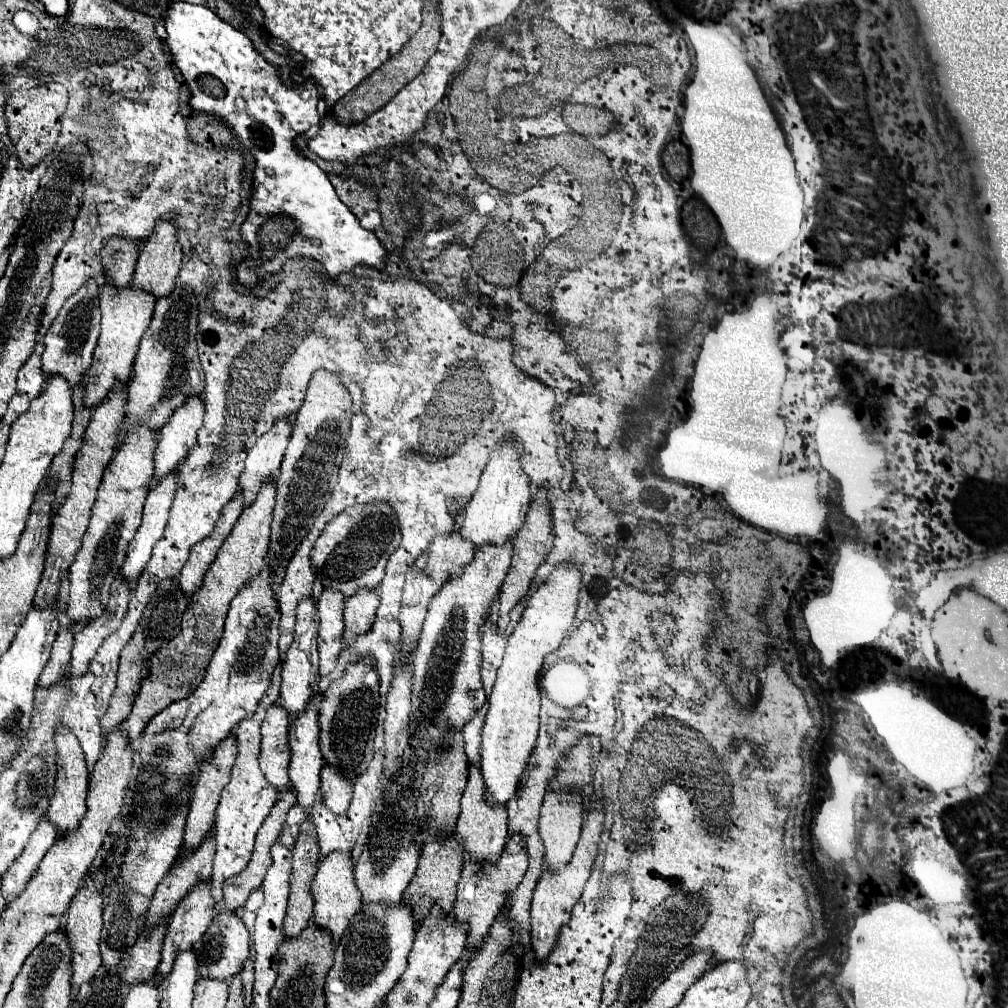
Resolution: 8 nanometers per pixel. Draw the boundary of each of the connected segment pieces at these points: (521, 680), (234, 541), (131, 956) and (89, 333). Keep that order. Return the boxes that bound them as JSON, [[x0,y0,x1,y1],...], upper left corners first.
[[480,568,580,806],[124,480,276,744],[116,924,166,988],[40,282,100,390]]

